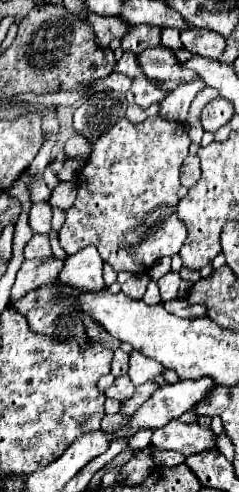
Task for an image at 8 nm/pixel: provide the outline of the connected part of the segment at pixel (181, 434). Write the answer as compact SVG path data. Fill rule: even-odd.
M171 420L167 426L153 430L151 446L159 450L177 450L185 456L191 456L203 452L205 448L215 448L215 434L211 428L199 424Z

